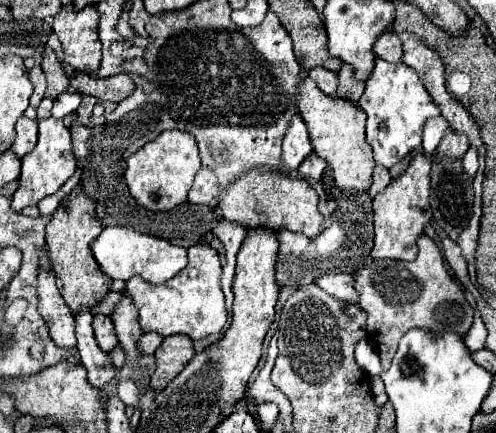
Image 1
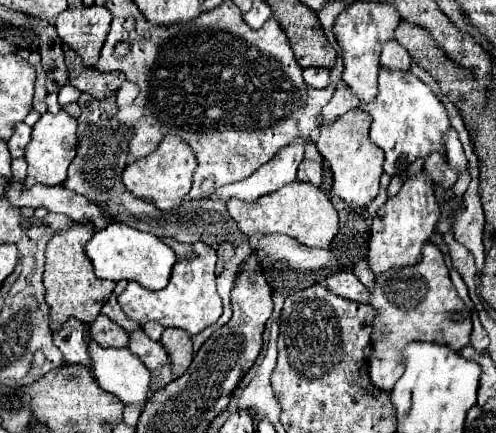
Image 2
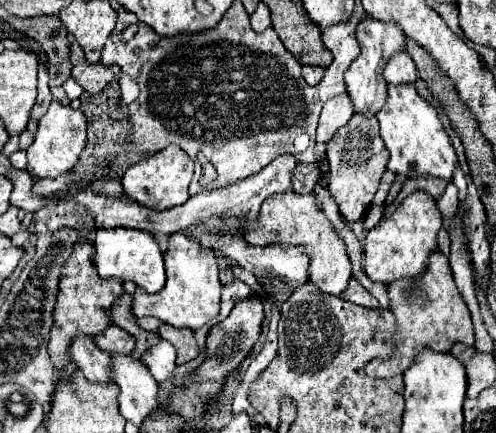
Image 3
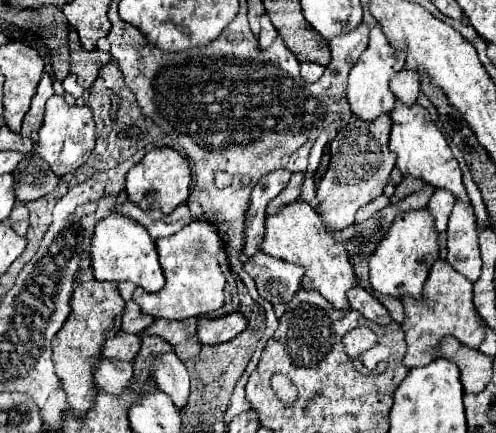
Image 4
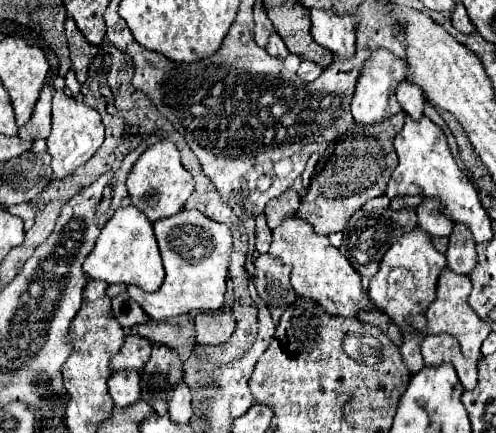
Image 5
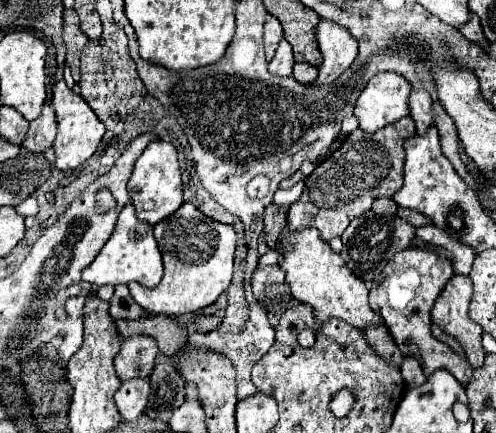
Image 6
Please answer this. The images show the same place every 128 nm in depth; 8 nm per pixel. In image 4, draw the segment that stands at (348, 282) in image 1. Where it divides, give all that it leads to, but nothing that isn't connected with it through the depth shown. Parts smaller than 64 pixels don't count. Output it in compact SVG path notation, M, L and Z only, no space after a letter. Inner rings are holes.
M354 286L352 290L348 290L348 300L350 300L352 310L358 310L364 318L368 318L376 324L390 324L392 322L388 310L378 302L378 298L374 298L362 286Z

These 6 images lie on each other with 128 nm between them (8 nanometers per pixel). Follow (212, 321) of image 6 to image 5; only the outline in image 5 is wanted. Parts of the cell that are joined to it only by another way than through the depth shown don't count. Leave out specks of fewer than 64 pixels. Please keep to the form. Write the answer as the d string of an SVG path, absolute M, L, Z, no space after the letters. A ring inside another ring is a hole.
M202 312L196 316L196 342L206 344L222 344L234 332L234 316L230 312Z

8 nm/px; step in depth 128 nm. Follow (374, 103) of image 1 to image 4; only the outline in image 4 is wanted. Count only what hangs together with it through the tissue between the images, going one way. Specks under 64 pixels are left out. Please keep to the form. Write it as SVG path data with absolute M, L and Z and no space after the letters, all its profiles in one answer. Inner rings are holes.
M396 100L396 108L390 112L392 116L392 132L390 132L390 150L398 156L396 168L402 176L424 180L426 184L434 188L444 188L452 192L462 202L470 204L470 198L466 194L466 188L462 184L462 172L460 166L444 138L444 134L438 130L438 126L430 120L430 114L426 108L414 104L414 108L408 108L406 104L400 104Z

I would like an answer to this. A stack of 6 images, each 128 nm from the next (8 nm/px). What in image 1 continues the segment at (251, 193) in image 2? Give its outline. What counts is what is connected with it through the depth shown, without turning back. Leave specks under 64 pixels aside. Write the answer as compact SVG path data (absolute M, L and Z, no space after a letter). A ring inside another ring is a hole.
M296 114L292 118L292 124L284 136L282 142L282 164L280 164L280 172L290 174L292 170L296 170L306 156L312 154L312 142L306 130L304 120Z

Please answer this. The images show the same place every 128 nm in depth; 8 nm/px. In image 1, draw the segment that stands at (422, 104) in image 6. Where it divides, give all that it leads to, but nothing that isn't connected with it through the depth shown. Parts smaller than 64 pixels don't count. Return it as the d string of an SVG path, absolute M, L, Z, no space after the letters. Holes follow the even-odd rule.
M386 32L374 44L374 54L386 62L402 62L402 54L404 54L402 40L394 32Z

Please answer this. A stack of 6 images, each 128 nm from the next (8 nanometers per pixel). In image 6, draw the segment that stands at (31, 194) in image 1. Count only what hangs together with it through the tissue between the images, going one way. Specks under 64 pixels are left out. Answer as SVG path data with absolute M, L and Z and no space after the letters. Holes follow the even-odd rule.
M58 80L52 90L52 106L58 120L58 136L54 140L54 152L56 152L56 168L58 170L72 170L86 162L98 148L106 128L96 118L92 108L86 104L86 100L80 94L74 94L64 80Z

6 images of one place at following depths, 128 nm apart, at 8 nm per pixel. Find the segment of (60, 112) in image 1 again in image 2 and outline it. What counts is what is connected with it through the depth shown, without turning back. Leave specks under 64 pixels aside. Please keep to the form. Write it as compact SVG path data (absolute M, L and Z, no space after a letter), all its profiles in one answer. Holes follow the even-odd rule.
M66 84L66 86L58 92L58 102L60 102L60 106L66 106L66 104L70 104L70 102L76 102L78 98L80 98L78 88L74 88L74 86L70 86L70 84Z

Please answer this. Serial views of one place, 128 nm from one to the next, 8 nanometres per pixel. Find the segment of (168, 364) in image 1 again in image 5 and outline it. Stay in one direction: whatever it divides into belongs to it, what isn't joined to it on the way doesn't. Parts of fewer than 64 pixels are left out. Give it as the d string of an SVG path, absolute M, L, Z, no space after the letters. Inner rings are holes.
M184 314L184 316L176 316L176 318L164 318L164 320L152 320L150 318L146 324L132 326L130 332L148 338L154 344L162 344L162 346L176 350L182 362L188 360L192 348L196 346L194 316L192 314Z

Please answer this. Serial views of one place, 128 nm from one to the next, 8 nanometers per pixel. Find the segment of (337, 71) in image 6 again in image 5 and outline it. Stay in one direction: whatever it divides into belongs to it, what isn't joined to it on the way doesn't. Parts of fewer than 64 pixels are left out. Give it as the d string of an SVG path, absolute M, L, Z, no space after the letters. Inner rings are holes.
M310 10L312 38L330 50L336 60L350 60L356 54L356 30L352 16L336 16L326 10Z

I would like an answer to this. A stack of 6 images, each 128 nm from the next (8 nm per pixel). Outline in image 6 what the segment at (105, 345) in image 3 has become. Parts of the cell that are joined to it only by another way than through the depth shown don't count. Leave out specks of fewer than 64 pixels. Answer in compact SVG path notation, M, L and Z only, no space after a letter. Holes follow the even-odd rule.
M132 336L122 340L122 350L114 360L120 380L148 378L154 370L158 354L160 350L156 348L156 342L148 336Z

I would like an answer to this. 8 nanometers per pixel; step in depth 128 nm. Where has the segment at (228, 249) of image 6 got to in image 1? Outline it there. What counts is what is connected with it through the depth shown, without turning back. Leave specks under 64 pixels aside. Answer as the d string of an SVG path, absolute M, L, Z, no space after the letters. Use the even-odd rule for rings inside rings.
M196 244L188 248L188 264L166 284L148 284L138 276L126 282L126 294L138 308L138 322L142 332L160 332L162 336L186 334L192 340L218 334L226 324L226 304L220 288L220 258L218 252L208 244Z

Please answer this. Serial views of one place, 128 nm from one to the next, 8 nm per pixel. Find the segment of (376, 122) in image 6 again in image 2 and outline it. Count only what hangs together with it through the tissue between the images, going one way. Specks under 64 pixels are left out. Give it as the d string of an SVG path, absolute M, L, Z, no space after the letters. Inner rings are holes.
M354 2L346 12L342 12L334 24L336 40L342 48L344 58L344 82L360 98L360 102L372 102L378 96L378 70L382 44L394 38L394 30L400 24L400 14L390 4L376 2Z

